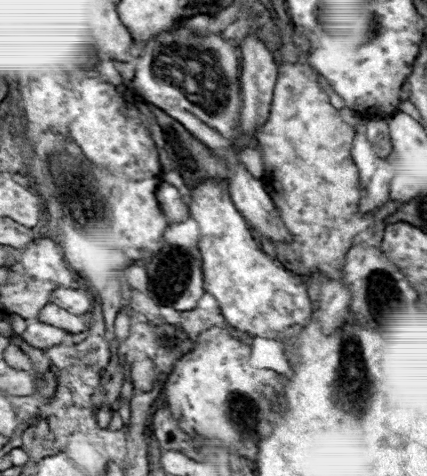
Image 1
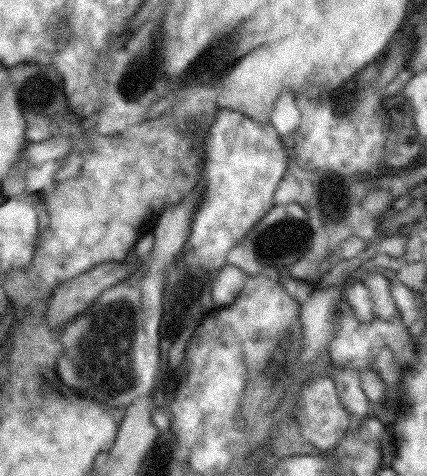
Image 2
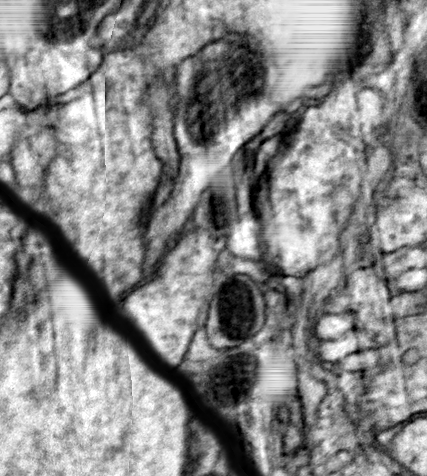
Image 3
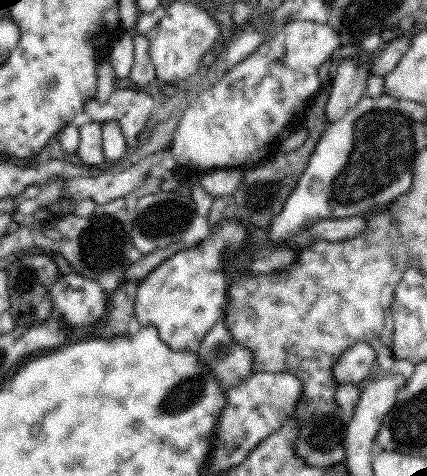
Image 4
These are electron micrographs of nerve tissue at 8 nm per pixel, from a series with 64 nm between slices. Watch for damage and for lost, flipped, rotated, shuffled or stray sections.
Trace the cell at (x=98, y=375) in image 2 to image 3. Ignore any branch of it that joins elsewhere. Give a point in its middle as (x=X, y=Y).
(x=225, y=94)

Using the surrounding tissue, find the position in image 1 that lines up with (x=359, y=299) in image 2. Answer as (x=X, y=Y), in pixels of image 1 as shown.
(x=78, y=298)

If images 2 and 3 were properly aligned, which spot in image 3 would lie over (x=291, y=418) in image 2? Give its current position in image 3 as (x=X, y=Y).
(x=393, y=196)

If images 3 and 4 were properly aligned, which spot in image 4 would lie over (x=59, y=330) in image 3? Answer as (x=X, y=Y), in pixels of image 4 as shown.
(x=158, y=450)

